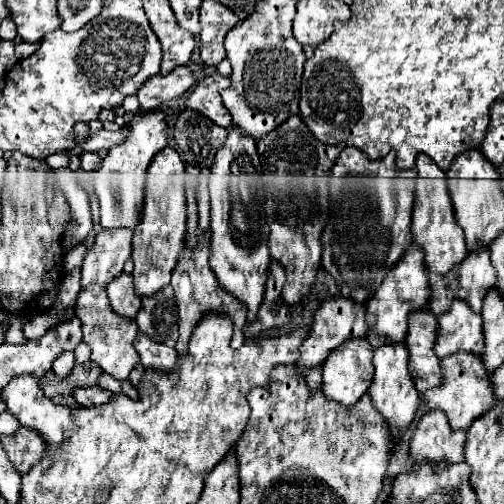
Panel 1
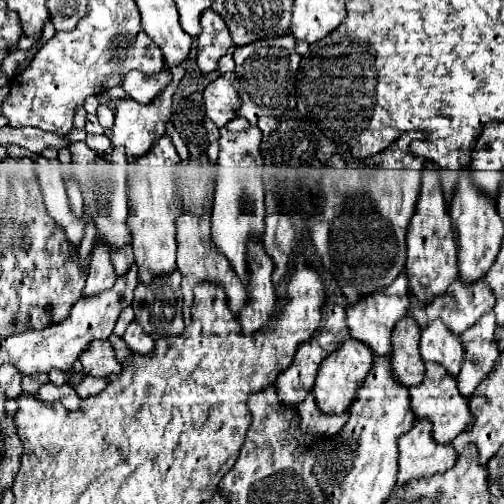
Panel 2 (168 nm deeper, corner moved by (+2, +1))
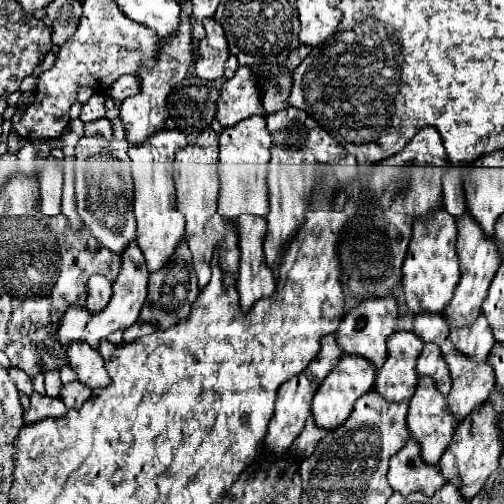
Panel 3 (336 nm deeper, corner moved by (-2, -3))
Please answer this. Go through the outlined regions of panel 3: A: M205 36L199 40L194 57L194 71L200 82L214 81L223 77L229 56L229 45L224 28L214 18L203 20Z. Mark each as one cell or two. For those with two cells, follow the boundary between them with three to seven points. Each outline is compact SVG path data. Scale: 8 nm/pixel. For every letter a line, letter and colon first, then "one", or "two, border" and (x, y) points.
A: one

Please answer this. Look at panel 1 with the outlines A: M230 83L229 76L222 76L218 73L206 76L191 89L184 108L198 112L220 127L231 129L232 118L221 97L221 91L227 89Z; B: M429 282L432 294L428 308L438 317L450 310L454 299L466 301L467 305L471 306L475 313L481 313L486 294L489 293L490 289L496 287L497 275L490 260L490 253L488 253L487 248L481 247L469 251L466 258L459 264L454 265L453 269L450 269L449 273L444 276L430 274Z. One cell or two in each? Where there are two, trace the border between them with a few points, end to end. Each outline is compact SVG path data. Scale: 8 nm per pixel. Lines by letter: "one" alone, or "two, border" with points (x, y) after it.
A: one
B: one

